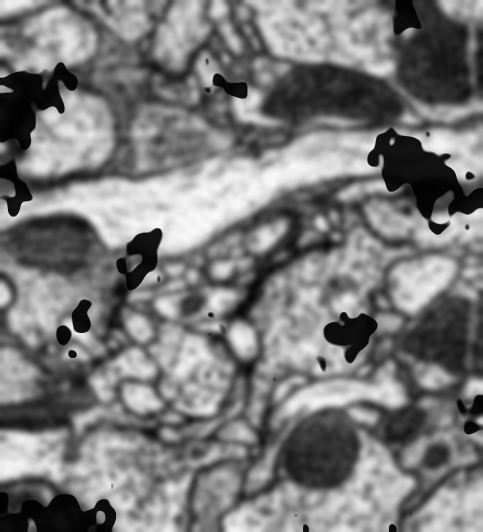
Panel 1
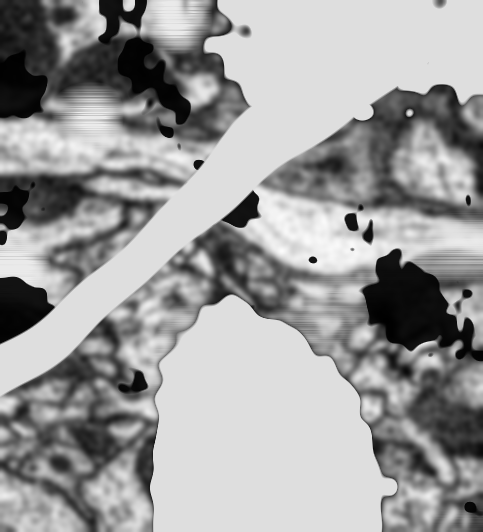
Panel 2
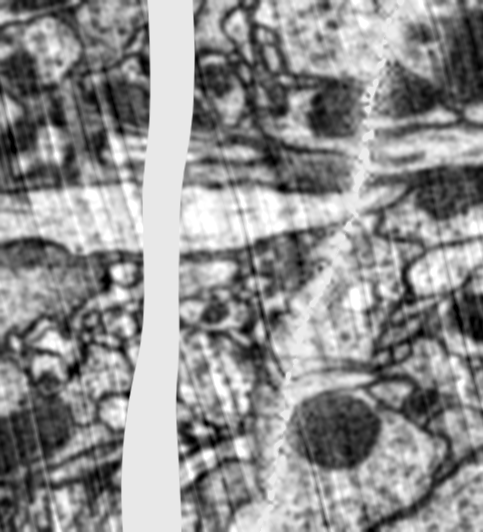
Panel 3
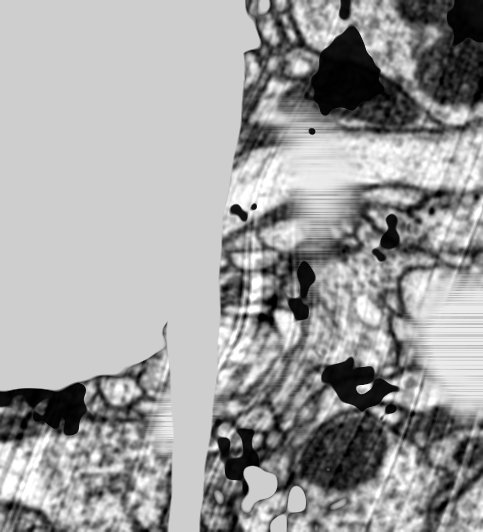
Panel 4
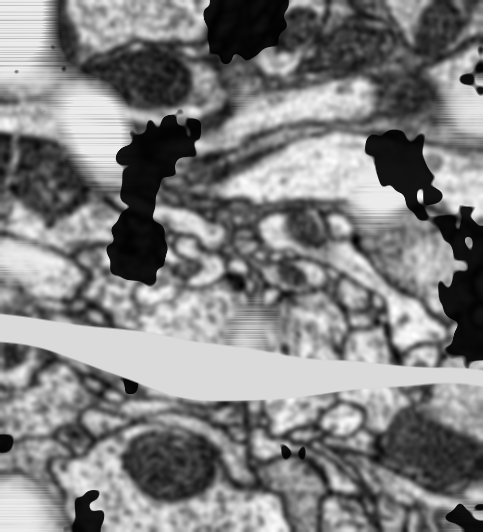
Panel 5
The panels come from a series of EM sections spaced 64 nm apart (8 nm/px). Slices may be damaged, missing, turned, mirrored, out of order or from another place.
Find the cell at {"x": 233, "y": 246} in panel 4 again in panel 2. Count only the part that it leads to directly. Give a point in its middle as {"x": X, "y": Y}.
{"x": 257, "y": 267}

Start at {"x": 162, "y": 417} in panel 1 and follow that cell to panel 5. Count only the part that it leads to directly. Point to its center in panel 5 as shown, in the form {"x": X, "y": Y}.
{"x": 306, "y": 434}

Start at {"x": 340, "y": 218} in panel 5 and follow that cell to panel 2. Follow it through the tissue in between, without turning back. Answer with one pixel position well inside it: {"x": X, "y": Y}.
{"x": 351, "y": 293}

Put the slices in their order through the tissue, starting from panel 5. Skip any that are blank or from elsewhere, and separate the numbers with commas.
5, 3, 2, 1, 4

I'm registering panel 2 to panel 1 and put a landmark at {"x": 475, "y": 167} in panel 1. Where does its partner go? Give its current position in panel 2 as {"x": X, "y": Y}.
{"x": 1, "y": 162}

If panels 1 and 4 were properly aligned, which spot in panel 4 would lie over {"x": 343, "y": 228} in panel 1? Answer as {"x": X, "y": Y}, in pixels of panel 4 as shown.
{"x": 356, "y": 237}

